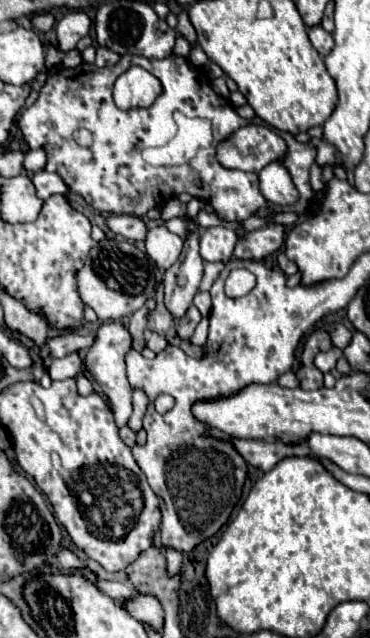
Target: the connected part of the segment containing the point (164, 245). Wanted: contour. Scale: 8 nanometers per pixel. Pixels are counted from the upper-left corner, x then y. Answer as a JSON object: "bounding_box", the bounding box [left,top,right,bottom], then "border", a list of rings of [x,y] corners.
{"bounding_box":[146,226,182,270],"border":[[[158,226],[148,232],[146,238],[146,254],[156,262],[158,268],[168,270],[182,252],[182,238],[168,232],[166,226]]]}

